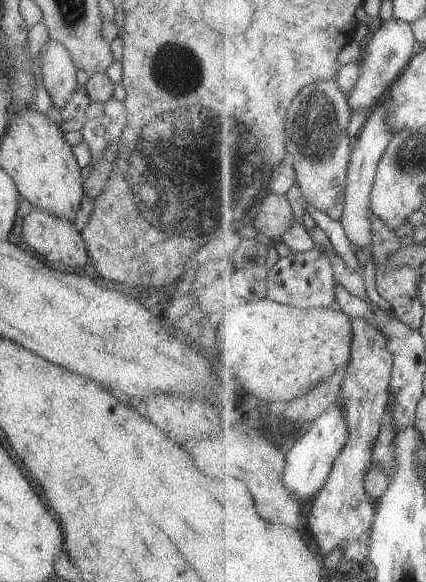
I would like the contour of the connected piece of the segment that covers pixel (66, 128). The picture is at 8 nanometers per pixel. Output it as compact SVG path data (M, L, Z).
M78 84L67 106L58 110L52 119L64 133L80 131L85 123L84 112L89 102L91 100L86 96L83 86Z

